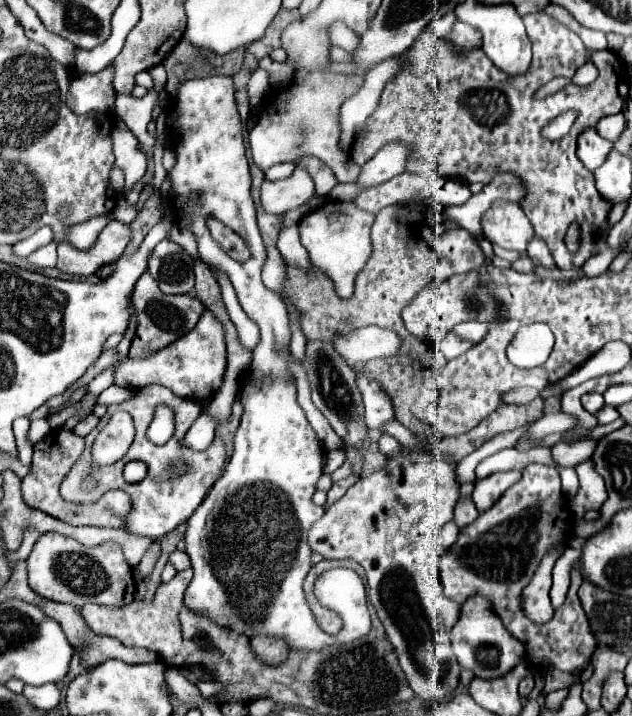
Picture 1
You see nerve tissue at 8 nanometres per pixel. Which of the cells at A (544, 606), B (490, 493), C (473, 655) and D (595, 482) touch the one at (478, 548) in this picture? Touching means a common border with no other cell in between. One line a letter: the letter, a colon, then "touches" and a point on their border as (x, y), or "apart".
A: touches (524, 588)
B: touches (503, 493)
C: touches (500, 620)
D: touches (570, 510)

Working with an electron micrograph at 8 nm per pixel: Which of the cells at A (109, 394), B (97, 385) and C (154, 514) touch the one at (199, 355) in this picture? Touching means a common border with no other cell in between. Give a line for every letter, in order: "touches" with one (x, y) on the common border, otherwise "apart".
A: touches (123, 386)
B: touches (112, 375)
C: touches (171, 391)

